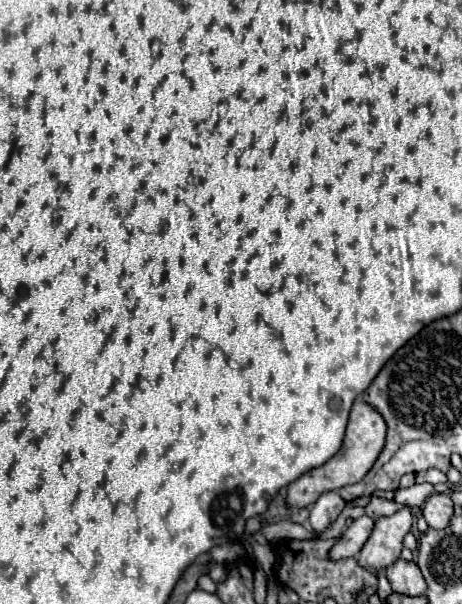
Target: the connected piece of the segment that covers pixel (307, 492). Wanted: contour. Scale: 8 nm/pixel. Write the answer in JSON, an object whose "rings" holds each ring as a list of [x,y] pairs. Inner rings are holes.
{"rings":[[[357,399],[353,403],[351,415],[349,415],[349,425],[347,425],[347,433],[345,433],[341,449],[325,465],[303,473],[299,479],[295,479],[293,483],[287,485],[287,497],[285,497],[287,505],[289,507],[309,507],[319,499],[321,493],[337,491],[345,485],[361,481],[365,477],[365,473],[373,467],[377,455],[381,453],[381,449],[385,445],[385,431],[387,431],[387,427],[385,427],[385,421],[381,419],[381,415],[365,401]]]}

